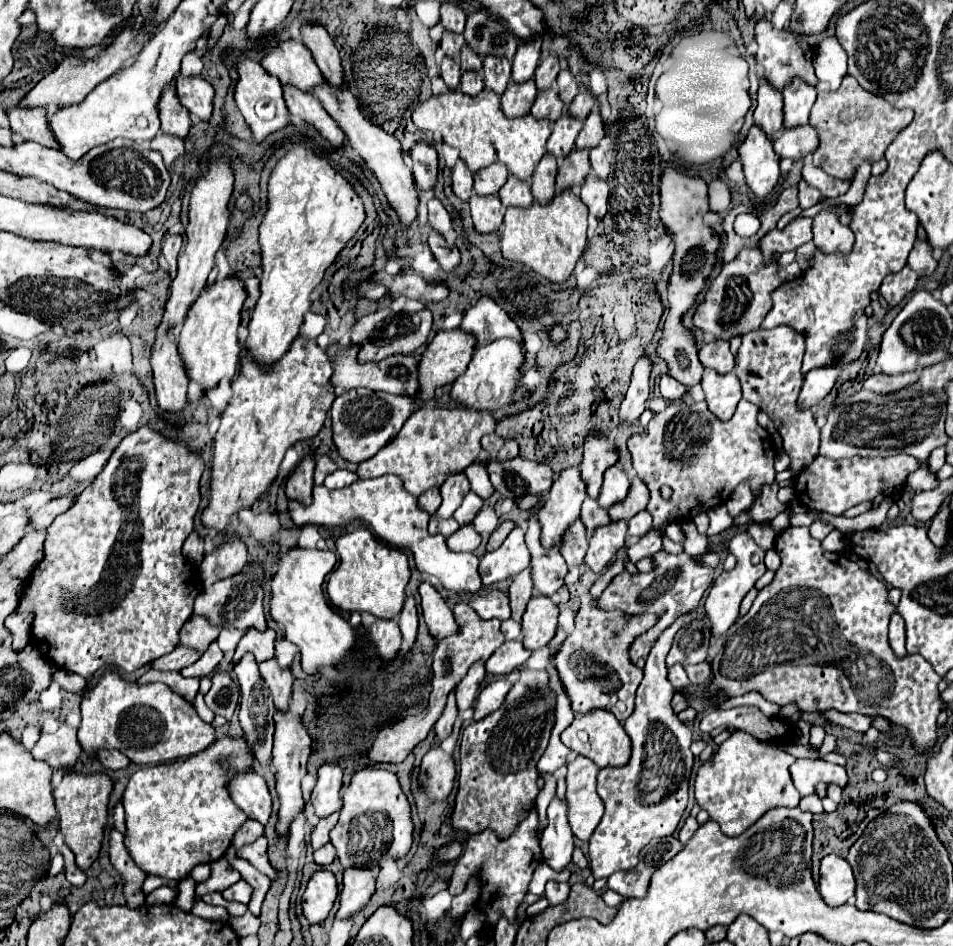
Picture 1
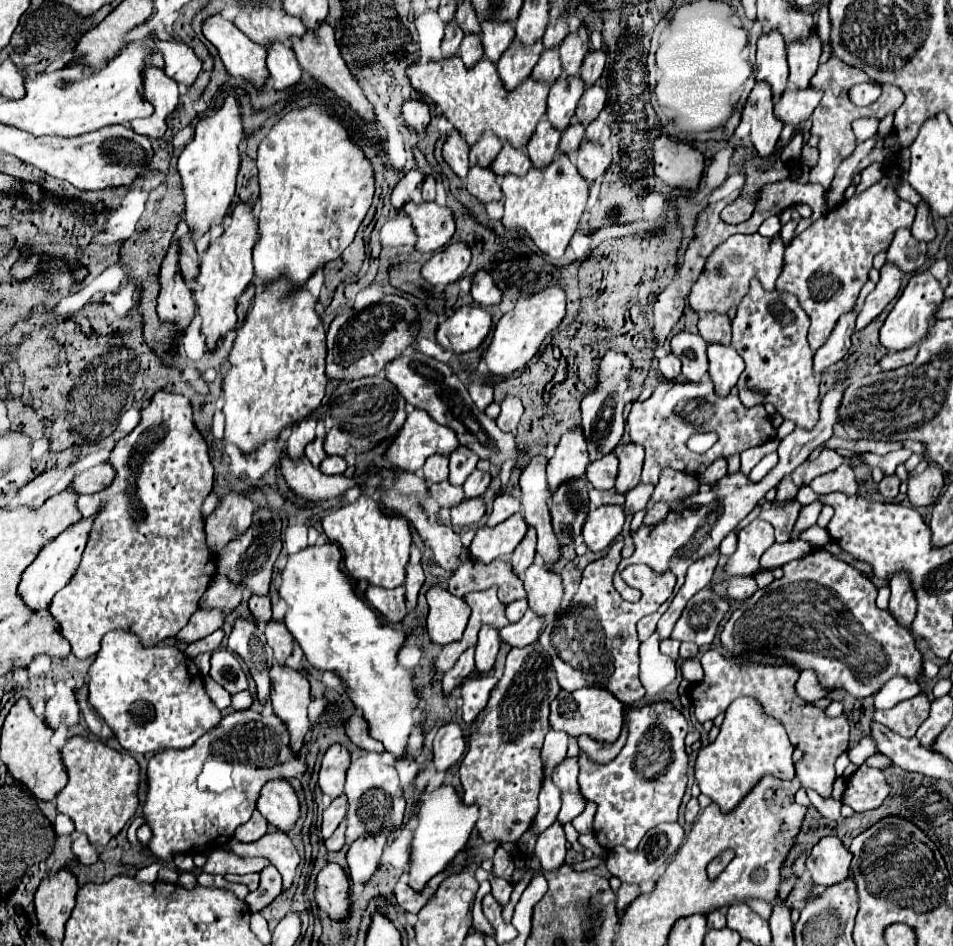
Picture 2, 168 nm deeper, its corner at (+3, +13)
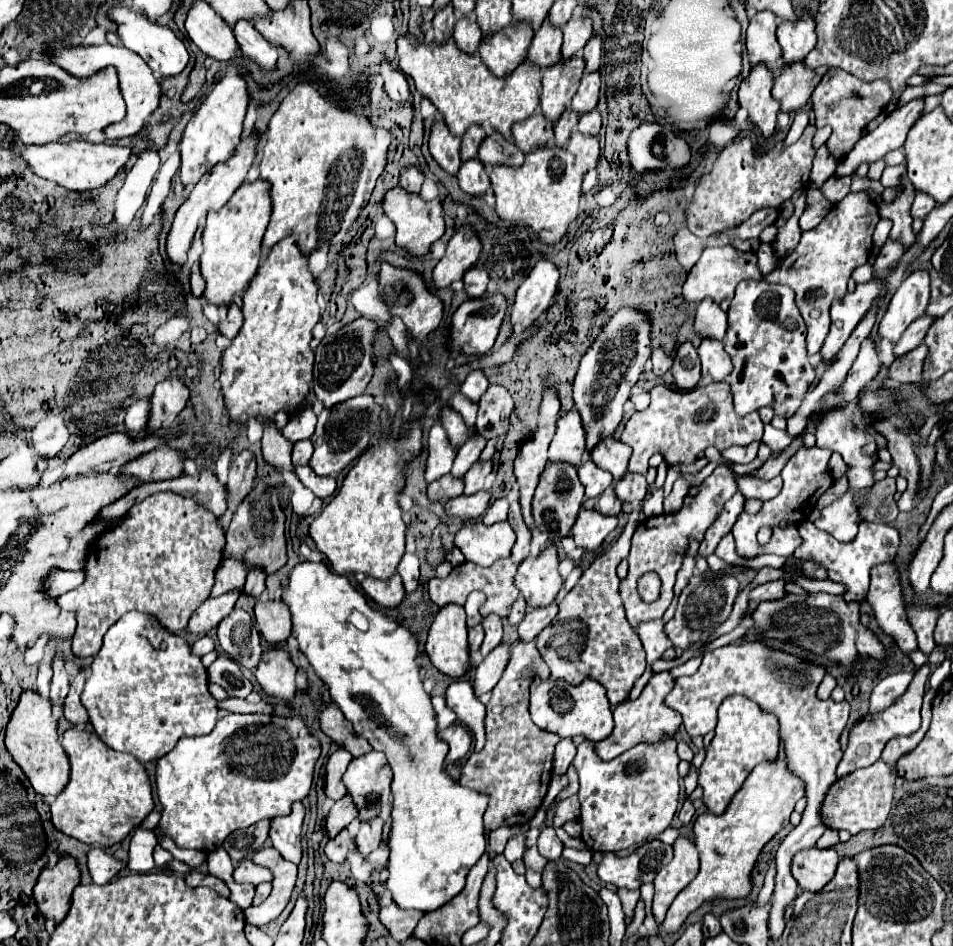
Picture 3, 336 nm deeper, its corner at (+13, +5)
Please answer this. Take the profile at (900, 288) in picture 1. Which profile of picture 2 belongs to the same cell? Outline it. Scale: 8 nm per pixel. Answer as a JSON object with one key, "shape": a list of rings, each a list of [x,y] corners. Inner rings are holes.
{"shape":[[[898,229],[888,247],[888,261],[898,263],[904,273],[918,271],[926,261],[926,243],[916,241],[910,229]]]}

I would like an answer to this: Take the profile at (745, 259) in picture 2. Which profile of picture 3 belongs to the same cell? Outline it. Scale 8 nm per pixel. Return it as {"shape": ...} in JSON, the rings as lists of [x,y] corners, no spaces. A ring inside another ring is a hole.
{"shape":[[[732,245],[710,247],[702,253],[698,263],[690,269],[682,295],[688,303],[700,303],[706,297],[710,297],[714,303],[730,301],[734,297],[736,285],[744,279],[762,279],[762,273],[758,269],[758,257],[754,251],[738,251]]]}

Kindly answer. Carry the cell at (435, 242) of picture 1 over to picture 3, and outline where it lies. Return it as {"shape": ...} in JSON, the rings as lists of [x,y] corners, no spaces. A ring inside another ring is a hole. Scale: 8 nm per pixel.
{"shape":[[[394,187],[384,195],[384,213],[396,225],[396,245],[402,247],[412,257],[424,257],[430,251],[432,243],[436,243],[444,235],[444,217],[440,199],[426,203],[422,201],[420,195],[410,195],[404,189]]]}

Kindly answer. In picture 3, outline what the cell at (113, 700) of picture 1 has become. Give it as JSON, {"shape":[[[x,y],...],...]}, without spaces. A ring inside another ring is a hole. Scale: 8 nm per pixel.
{"shape":[[[138,611],[124,615],[104,635],[102,649],[92,661],[90,675],[82,691],[82,705],[90,715],[94,731],[108,747],[130,753],[142,763],[160,759],[164,753],[172,751],[182,737],[210,733],[218,715],[216,699],[208,693],[208,677],[200,657],[190,653],[190,647],[182,637],[166,631],[152,615]]]}

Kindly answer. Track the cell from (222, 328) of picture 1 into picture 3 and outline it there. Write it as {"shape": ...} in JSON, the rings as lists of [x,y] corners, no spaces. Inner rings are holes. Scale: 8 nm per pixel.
{"shape":[[[256,179],[254,183],[242,183],[232,199],[220,209],[210,211],[204,229],[204,253],[200,257],[200,273],[206,283],[202,299],[210,305],[230,307],[236,293],[244,293],[256,275],[260,261],[260,243],[270,219],[268,183]]]}

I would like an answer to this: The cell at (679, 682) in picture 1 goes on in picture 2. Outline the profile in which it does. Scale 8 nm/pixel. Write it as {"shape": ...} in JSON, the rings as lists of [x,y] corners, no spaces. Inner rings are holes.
{"shape":[[[662,639],[660,641],[660,651],[664,653],[664,655],[670,655],[672,659],[678,659],[678,641],[674,641],[674,639]]]}

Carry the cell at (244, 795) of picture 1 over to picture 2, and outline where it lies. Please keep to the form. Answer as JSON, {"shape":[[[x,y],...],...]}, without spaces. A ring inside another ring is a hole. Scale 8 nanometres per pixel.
{"shape":[[[274,781],[262,787],[262,799],[258,799],[258,811],[278,831],[288,833],[294,829],[300,817],[300,801],[294,787],[288,781]]]}

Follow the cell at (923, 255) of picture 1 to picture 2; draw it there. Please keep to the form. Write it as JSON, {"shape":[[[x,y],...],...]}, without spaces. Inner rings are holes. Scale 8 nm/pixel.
{"shape":[[[920,201],[916,205],[916,209],[918,209],[918,213],[916,213],[916,221],[912,225],[912,235],[916,239],[922,239],[922,241],[928,243],[928,241],[932,241],[936,237],[936,231],[932,227],[932,219],[930,219],[930,215],[932,215],[930,207],[924,201]]]}

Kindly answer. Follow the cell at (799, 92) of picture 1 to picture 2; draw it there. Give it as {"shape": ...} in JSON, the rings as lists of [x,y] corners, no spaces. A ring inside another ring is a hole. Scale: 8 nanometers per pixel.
{"shape":[[[812,33],[804,41],[794,41],[788,47],[788,65],[790,65],[790,83],[794,87],[808,87],[810,77],[818,69],[818,59],[822,55],[822,41]]]}

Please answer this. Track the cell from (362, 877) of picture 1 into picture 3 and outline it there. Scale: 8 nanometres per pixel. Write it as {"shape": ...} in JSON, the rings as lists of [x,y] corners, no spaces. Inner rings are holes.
{"shape":[[[376,817],[372,821],[364,821],[360,825],[360,831],[356,835],[356,851],[362,857],[368,857],[372,851],[376,851],[380,847],[382,827],[384,827],[384,821],[380,817]]]}

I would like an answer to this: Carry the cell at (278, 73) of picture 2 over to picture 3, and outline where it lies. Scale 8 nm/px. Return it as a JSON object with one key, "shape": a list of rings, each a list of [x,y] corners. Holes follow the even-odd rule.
{"shape":[[[240,21],[234,27],[234,37],[242,47],[242,53],[246,57],[250,57],[260,71],[264,73],[272,73],[276,71],[276,63],[278,63],[278,51],[252,27],[250,21]]]}

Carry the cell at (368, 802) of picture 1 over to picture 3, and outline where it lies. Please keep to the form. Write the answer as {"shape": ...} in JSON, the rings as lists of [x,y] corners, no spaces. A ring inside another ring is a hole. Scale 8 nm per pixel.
{"shape":[[[378,751],[350,761],[344,773],[344,783],[358,809],[358,821],[368,821],[380,815],[382,803],[390,801],[390,779],[392,773],[386,765],[386,757]]]}

